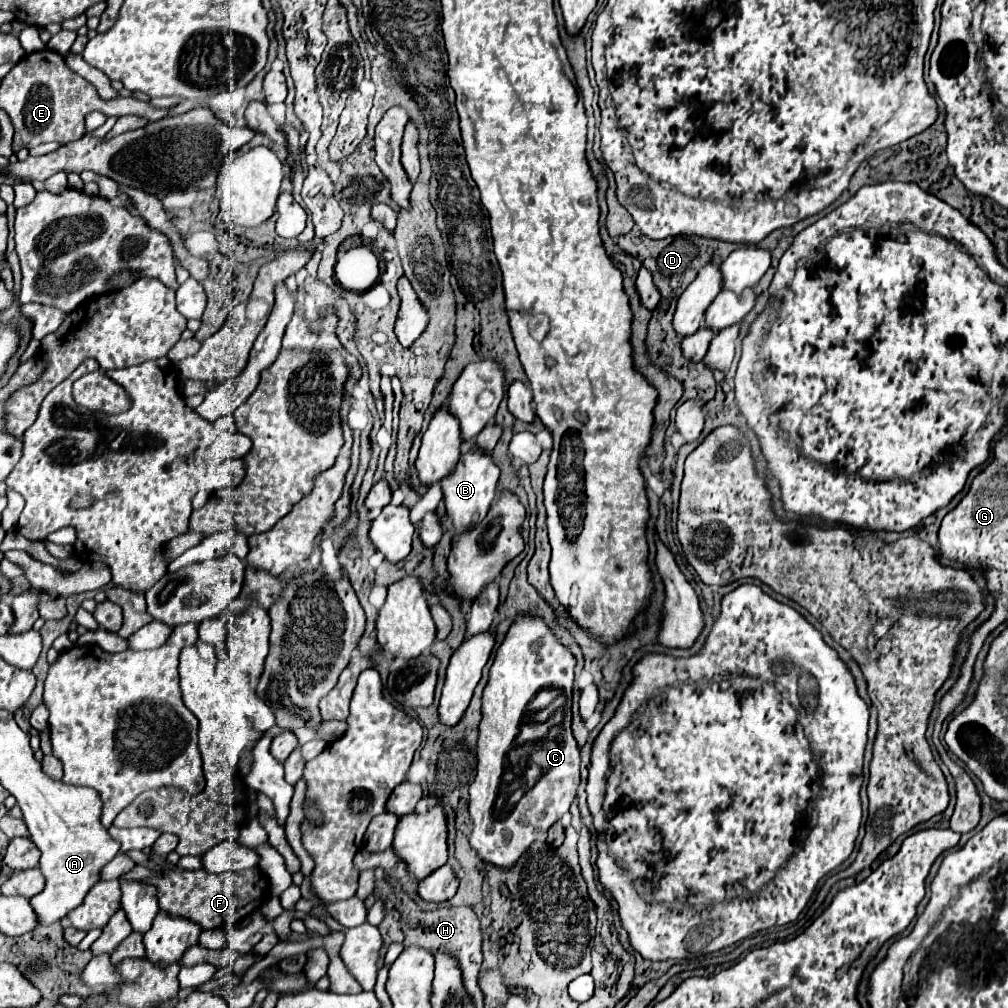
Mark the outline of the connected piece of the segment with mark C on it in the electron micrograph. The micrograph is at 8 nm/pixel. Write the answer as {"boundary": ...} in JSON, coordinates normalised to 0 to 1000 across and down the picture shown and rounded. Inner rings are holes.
{"boundary":[[[512,609],[500,637],[492,645],[490,659],[485,666],[484,679],[478,687],[478,714],[476,714],[476,732],[474,732],[474,760],[472,772],[466,778],[466,812],[468,827],[466,839],[472,843],[476,853],[490,857],[494,861],[506,863],[512,859],[512,853],[524,845],[524,841],[552,817],[571,794],[571,784],[575,778],[575,744],[567,728],[567,681],[569,681],[569,649],[554,635],[536,635],[528,631],[524,621],[536,621],[550,627],[538,611],[532,609]],[[540,683],[554,685],[552,690],[558,690],[562,685],[562,700],[544,700],[542,704],[532,706],[532,732],[518,736],[516,726],[520,720],[520,710],[524,708],[526,694]]]}

